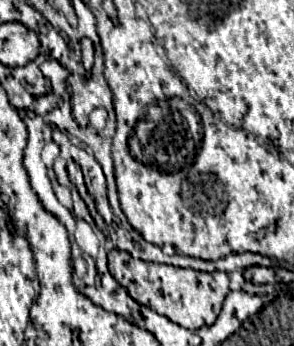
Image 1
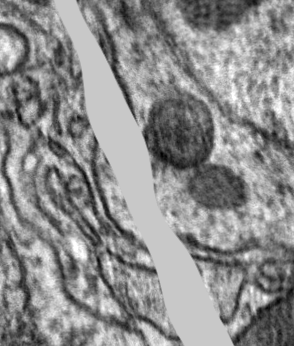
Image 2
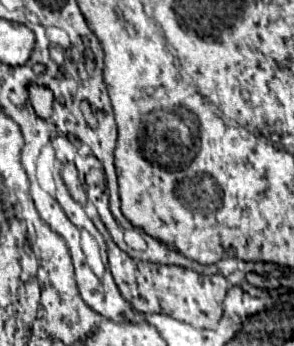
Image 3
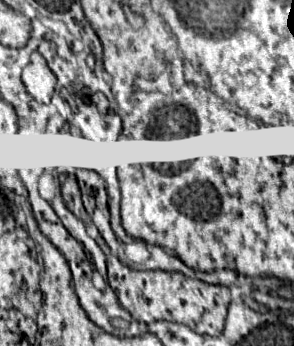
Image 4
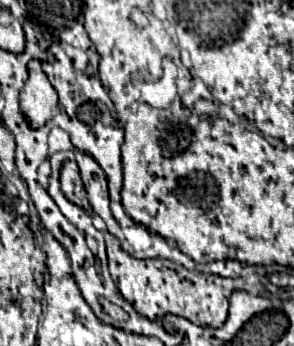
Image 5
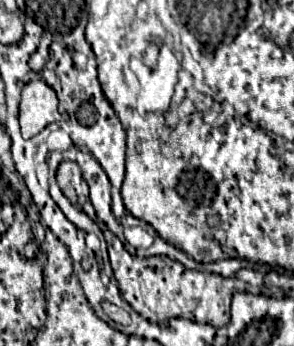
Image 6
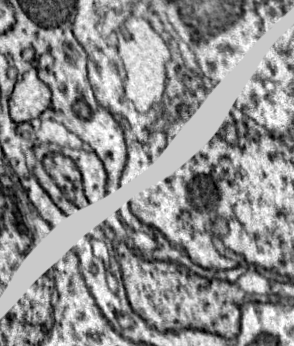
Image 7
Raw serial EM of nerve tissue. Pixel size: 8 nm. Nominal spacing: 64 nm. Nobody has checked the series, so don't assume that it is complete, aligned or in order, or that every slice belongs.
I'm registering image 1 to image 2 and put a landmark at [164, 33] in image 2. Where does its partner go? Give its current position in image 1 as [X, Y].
[157, 36]

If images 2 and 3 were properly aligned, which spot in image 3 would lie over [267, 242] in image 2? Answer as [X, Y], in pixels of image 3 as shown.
[245, 252]

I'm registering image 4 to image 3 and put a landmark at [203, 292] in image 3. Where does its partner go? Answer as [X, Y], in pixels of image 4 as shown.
[203, 300]

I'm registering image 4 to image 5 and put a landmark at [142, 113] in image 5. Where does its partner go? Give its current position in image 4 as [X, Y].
[142, 105]

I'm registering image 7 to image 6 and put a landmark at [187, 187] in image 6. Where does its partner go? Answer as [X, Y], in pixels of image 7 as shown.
[195, 195]

